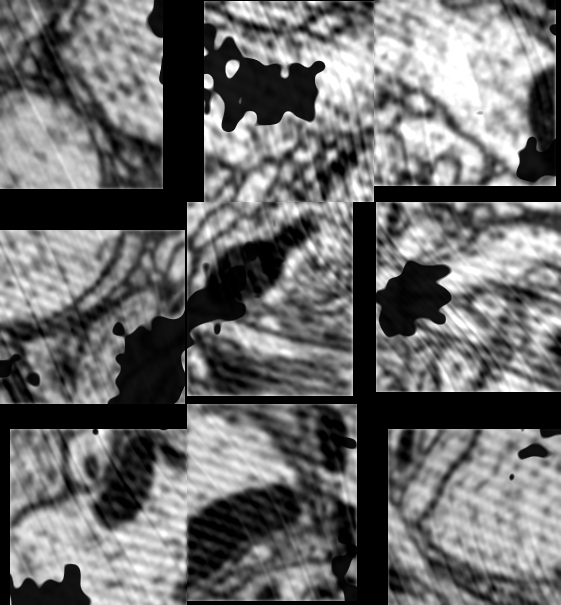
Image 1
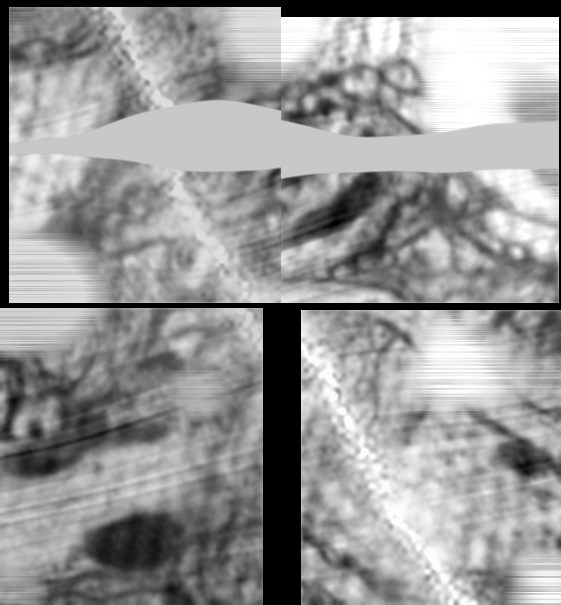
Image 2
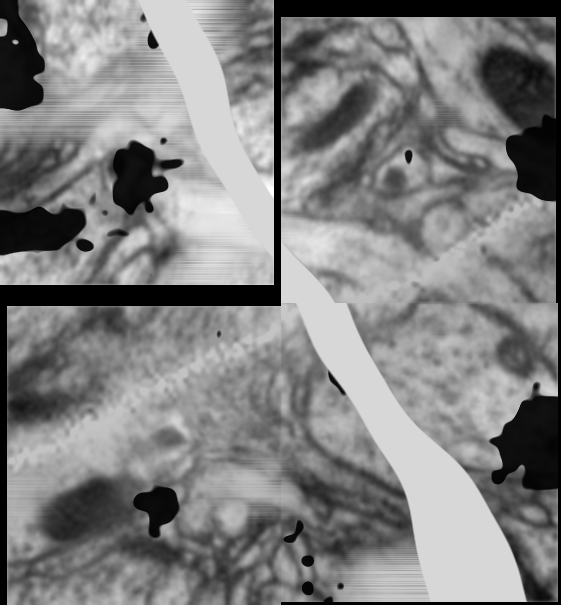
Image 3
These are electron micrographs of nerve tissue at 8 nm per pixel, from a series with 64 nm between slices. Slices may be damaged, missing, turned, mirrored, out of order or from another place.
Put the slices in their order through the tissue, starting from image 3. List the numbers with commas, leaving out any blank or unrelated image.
3, 2, 1

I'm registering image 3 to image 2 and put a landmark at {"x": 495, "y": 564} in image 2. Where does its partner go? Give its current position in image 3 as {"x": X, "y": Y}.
{"x": 487, "y": 463}

